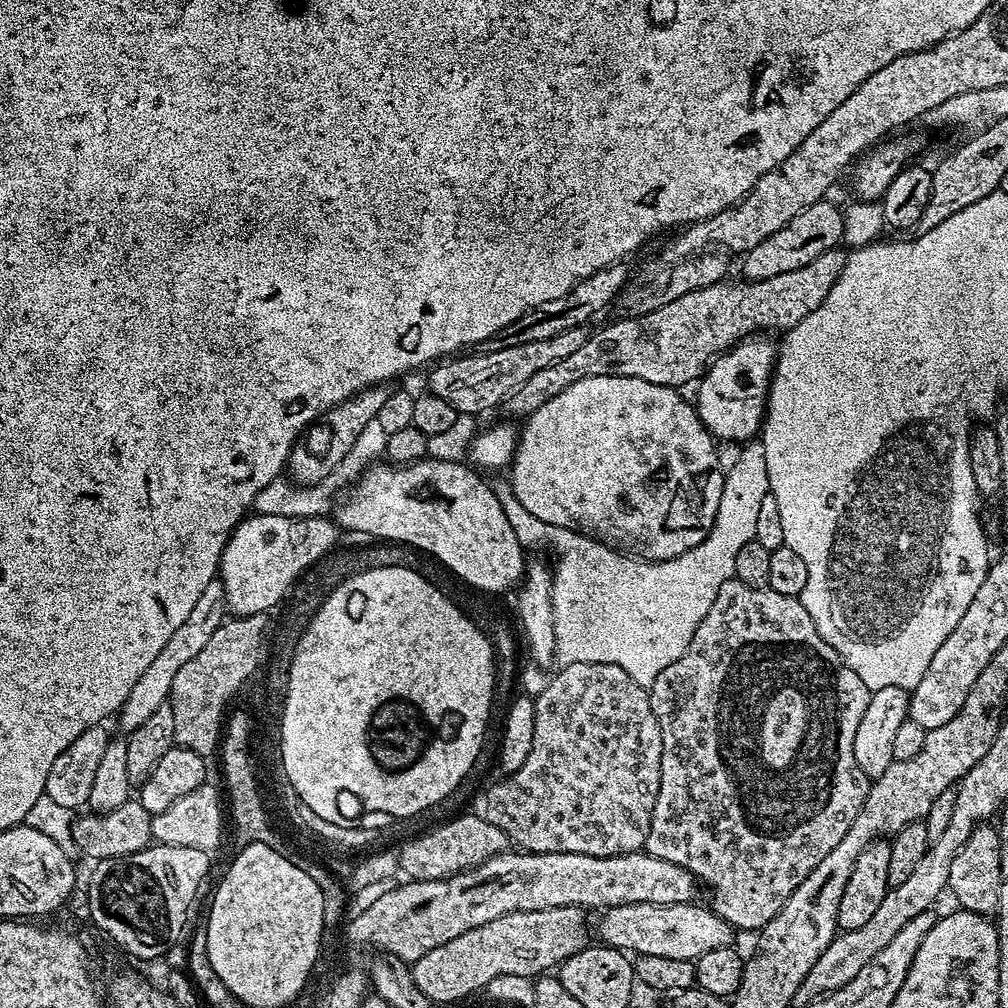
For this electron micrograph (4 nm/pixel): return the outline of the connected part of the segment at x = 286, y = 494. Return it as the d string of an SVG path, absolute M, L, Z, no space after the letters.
M377 418L370 419L368 423L361 425L358 431L360 432L352 446L342 460L337 461L327 479L321 481L318 485L302 486L278 478L259 492L252 507L253 511L260 516L290 517L292 519L327 515L333 509L334 492L337 488L344 483L347 485L353 479L353 476L360 475L373 460L379 459L384 453L388 435Z

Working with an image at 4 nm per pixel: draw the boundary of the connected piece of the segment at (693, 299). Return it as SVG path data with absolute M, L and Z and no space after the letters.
M843 247L831 248L826 254L818 254L814 262L806 262L798 270L787 274L777 274L774 278L744 280L740 284L721 282L666 302L658 310L641 316L625 315L624 320L616 320L596 333L589 335L562 362L538 370L518 390L514 390L504 400L503 411L512 416L526 418L538 406L550 402L557 394L562 394L566 386L580 384L582 378L599 376L621 376L622 378L642 378L644 384L666 386L669 390L679 389L679 384L699 381L716 357L727 352L740 340L757 334L783 334L789 332L806 314L818 310L830 286L838 280L838 274L848 261L848 252Z

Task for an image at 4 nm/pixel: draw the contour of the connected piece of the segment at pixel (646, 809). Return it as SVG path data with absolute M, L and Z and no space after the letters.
M566 664L559 669L561 672L549 679L547 686L534 697L534 707L532 710L532 745L530 746L530 754L526 757L526 762L522 762L522 766L517 772L509 772L500 780L488 793L484 796L484 809L482 815L489 820L494 826L498 826L499 830L508 835L509 841L517 849L525 852L553 852L554 854L590 854L591 856L621 856L627 852L639 852L644 847L644 840L648 837L650 830L650 818L654 814L654 802L658 798L658 786L662 778L662 730L658 726L658 722L652 713L650 706L650 698L648 697L649 689L642 687L638 682L634 682L634 678L630 678L628 674L618 666L613 664Z

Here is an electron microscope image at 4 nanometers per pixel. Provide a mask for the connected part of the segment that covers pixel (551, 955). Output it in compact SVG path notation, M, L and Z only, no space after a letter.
M558 906L550 910L530 910L529 912L515 912L514 914L506 914L502 918L494 918L494 922L486 922L486 926L474 926L474 930L466 930L466 934L458 934L458 938L450 938L450 942L446 942L442 946L438 946L434 950L430 950L426 954L422 954L422 958L418 958L412 965L411 971L414 982L418 986L418 990L425 995L426 998L432 1000L437 1005L452 1004L455 1000L464 1000L467 996L472 996L476 991L487 989L488 983L494 978L498 978L498 974L518 974L529 978L539 977L541 974L547 973L549 970L555 969L566 958L570 958L576 952L581 952L589 943L587 930L590 928L584 925L585 909L571 908L570 906Z

